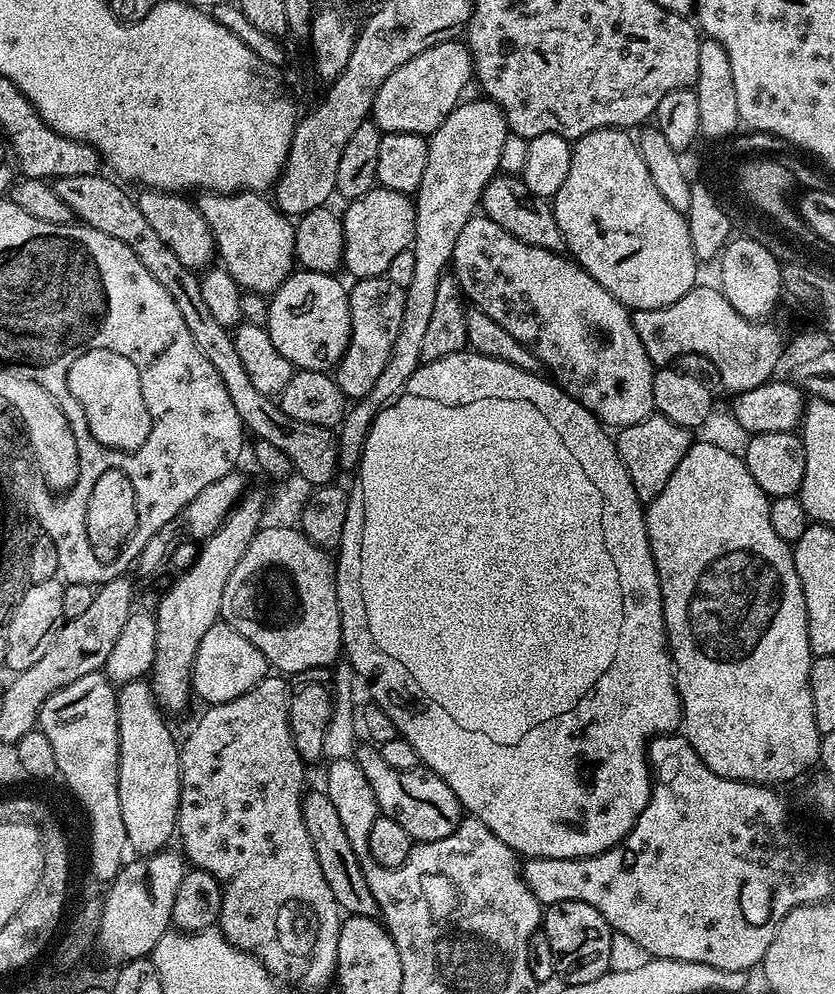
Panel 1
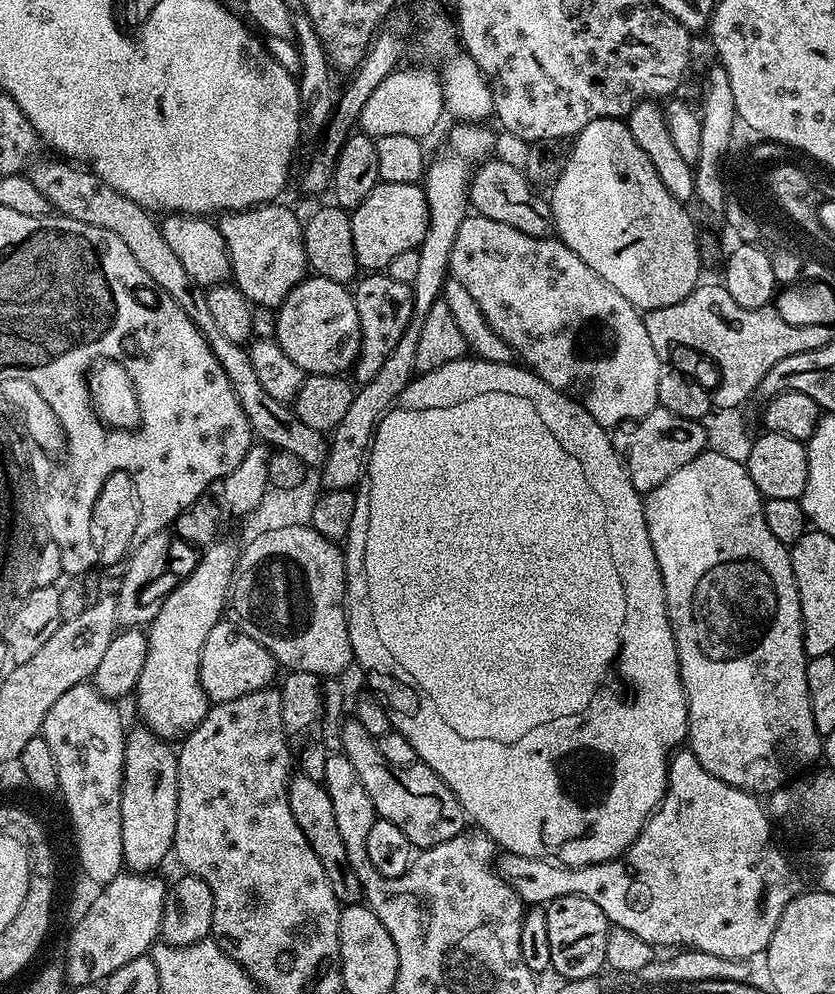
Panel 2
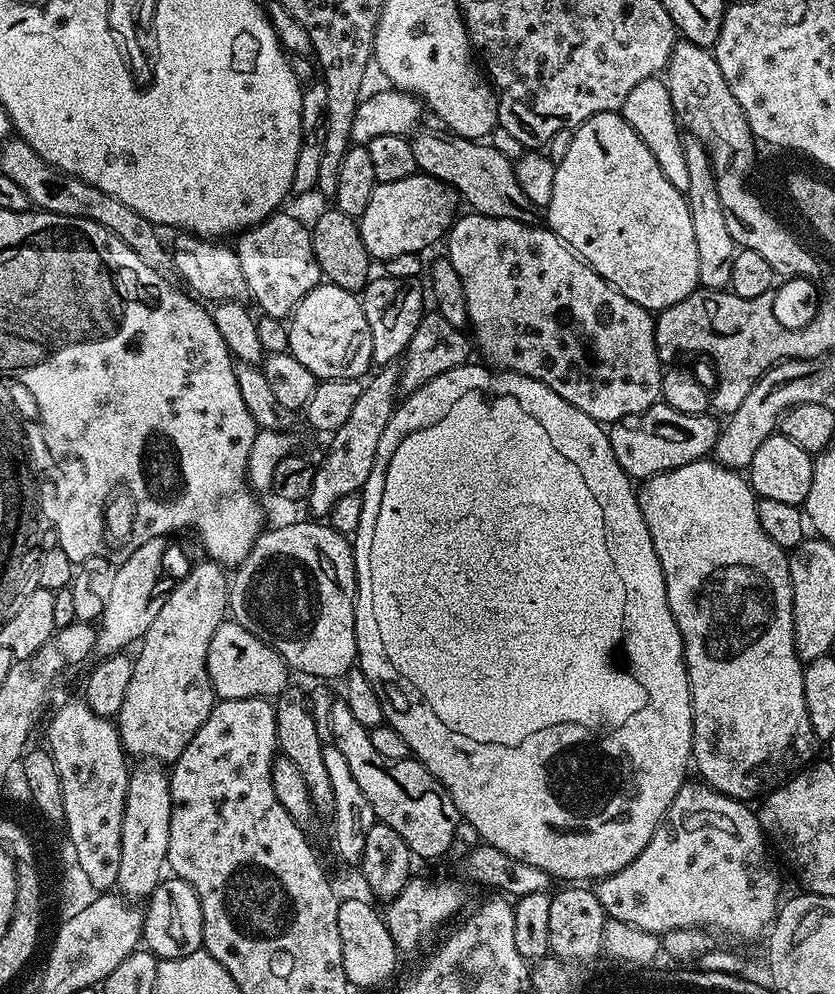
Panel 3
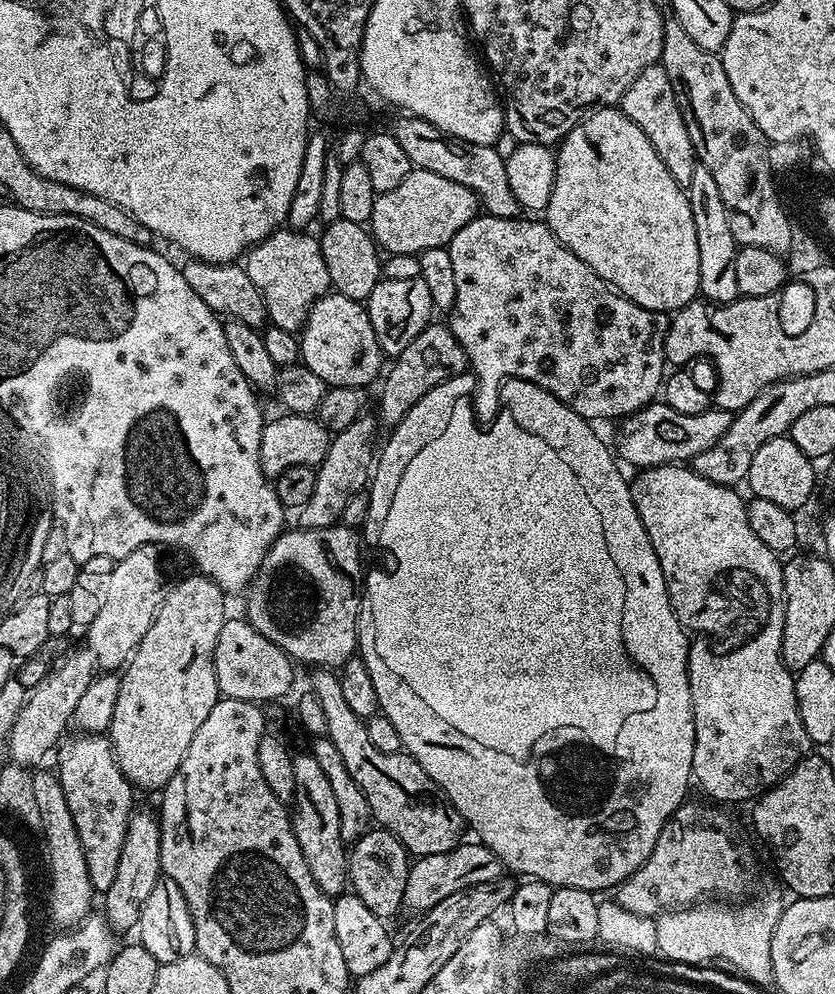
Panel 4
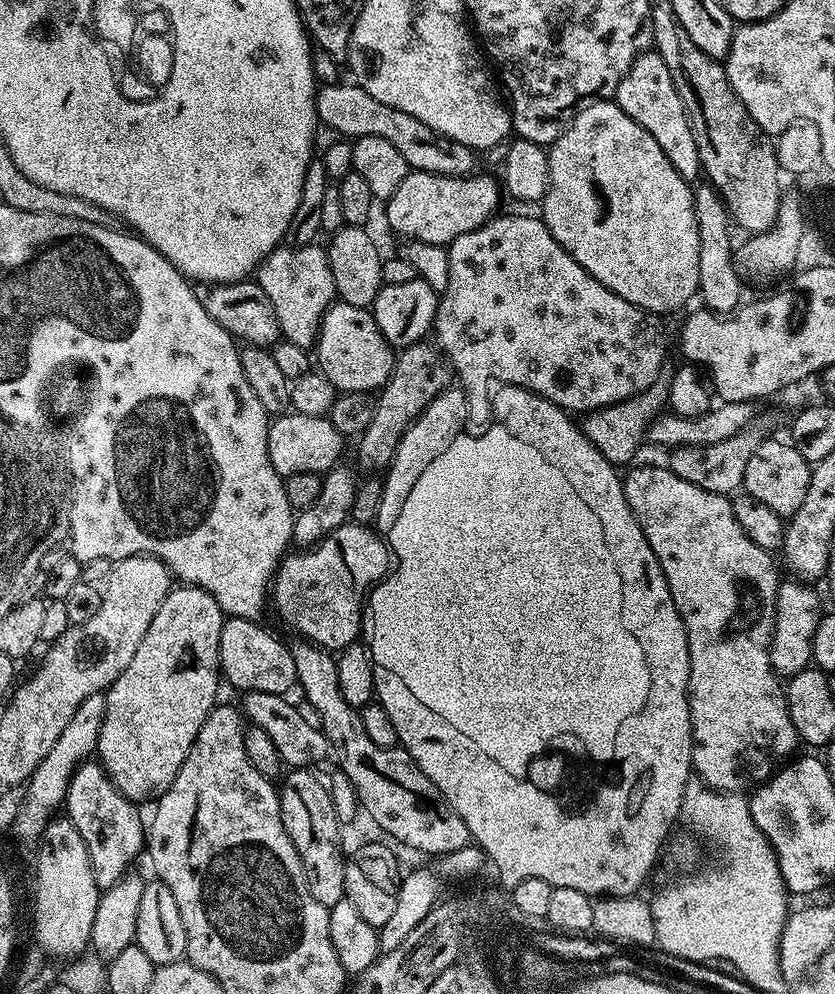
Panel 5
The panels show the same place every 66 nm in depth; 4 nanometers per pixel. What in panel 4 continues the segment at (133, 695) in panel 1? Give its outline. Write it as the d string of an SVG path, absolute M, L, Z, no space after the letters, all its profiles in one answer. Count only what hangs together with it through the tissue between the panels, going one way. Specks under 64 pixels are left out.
M133 811L128 820L126 842L122 842L122 858L118 858L118 874L114 874L114 882L110 885L110 890L102 893L102 900L104 900L102 915L108 921L109 929L117 933L128 932L139 925L142 906L146 906L146 898L150 898L150 890L154 890L154 886L162 878L161 848L159 819L153 813L151 816L148 812Z

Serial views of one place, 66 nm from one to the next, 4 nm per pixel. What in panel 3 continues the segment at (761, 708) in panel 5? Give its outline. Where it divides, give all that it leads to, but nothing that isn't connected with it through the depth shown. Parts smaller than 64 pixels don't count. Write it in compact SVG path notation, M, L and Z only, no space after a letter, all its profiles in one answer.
M715 459L695 460L686 466L678 466L669 472L659 472L643 481L638 488L638 499L642 518L646 522L646 530L650 530L650 542L654 542L654 554L658 554L658 562L662 566L662 574L666 582L666 598L670 602L670 610L674 614L674 622L682 634L684 643L684 664L688 668L688 685L692 695L692 754L694 768L700 771L699 779L714 790L726 794L735 800L755 801L779 788L789 776L801 768L813 763L818 747L814 730L810 726L810 714L806 714L806 690L802 690L804 664L794 650L794 614L792 613L792 583L788 569L788 552L762 530L758 522L758 499L752 491L751 484L739 471L723 468Z

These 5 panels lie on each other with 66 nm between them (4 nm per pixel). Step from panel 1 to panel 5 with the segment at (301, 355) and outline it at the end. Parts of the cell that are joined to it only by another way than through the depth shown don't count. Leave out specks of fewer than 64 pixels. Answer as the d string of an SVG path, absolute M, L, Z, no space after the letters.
M333 303L320 323L320 335L314 345L314 360L318 370L337 390L342 392L371 392L384 387L390 378L396 356L391 344L386 342L382 330L367 308Z

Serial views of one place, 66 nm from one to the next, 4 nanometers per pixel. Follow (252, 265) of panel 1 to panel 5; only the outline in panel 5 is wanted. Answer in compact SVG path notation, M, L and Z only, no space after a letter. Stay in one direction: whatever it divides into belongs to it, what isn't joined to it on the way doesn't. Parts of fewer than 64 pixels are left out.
M313 242L301 248L275 248L265 260L261 260L254 273L256 283L262 286L262 290L266 290L266 299L270 306L274 306L281 337L294 342L294 346L306 349L315 345L316 337L320 335L322 318L337 299L328 253L318 245Z

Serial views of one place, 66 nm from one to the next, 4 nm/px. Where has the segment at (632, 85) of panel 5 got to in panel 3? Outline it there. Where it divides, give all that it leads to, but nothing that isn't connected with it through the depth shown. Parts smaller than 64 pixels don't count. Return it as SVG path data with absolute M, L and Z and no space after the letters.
M651 76L638 82L638 86L634 86L634 90L630 90L626 98L622 115L624 121L634 130L634 134L638 134L638 138L646 142L646 150L654 154L654 162L658 162L662 174L666 174L668 181L679 192L687 193L690 177L686 166L686 154L682 150L684 136L682 125L674 110L674 102L670 102L670 90L667 83L660 76Z

